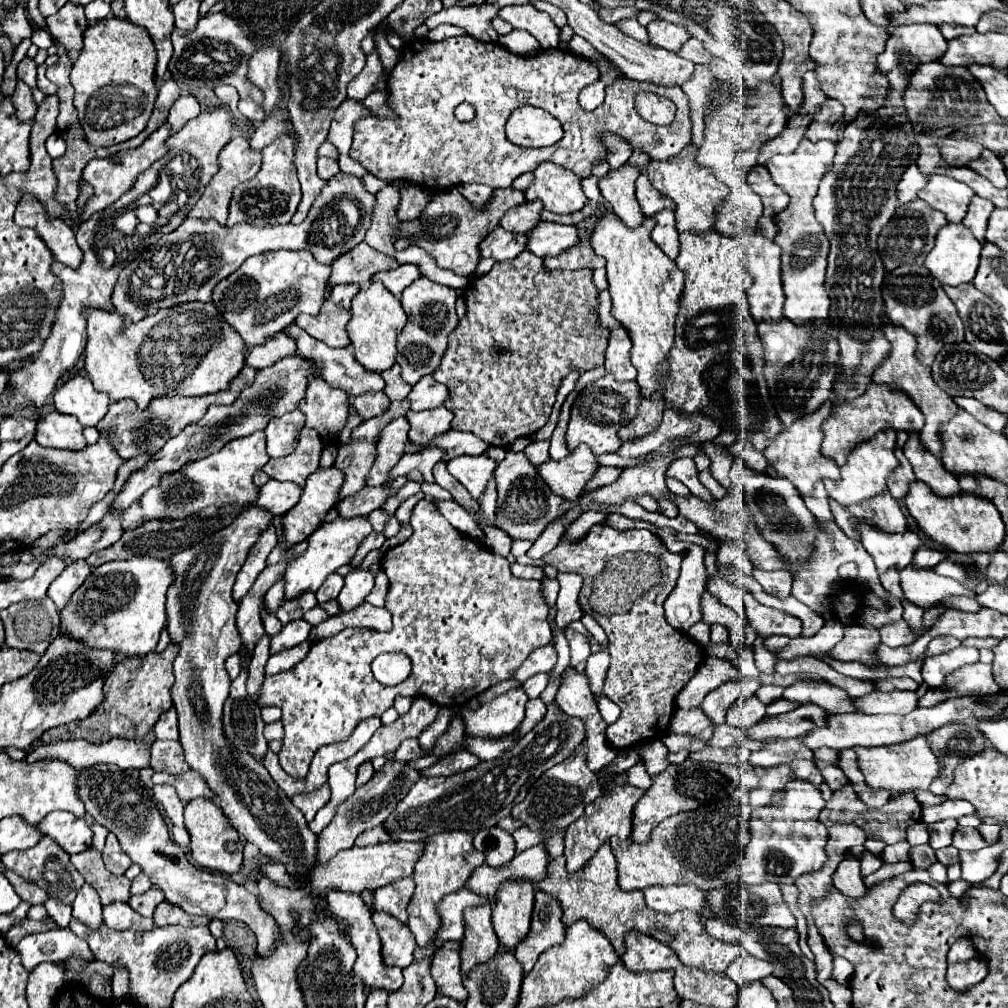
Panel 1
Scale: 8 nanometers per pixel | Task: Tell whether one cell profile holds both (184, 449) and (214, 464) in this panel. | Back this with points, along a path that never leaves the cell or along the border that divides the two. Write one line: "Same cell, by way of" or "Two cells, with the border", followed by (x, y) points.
Two cells, with the border (160, 481), (164, 474), (179, 472), (190, 462), (207, 458), (207, 455), (218, 452), (228, 442), (243, 437)

